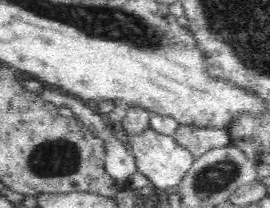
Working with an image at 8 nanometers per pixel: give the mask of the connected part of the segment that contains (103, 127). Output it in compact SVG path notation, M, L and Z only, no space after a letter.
M43 89L41 93L36 94L58 108L61 106L70 108L74 112L74 116L82 121L86 127L89 127L96 138L102 140L104 144L105 171L116 182L123 185L138 171L135 157L104 116L92 111L90 107L86 107L80 99L66 97L62 93L56 93L56 91L50 91L50 89Z

